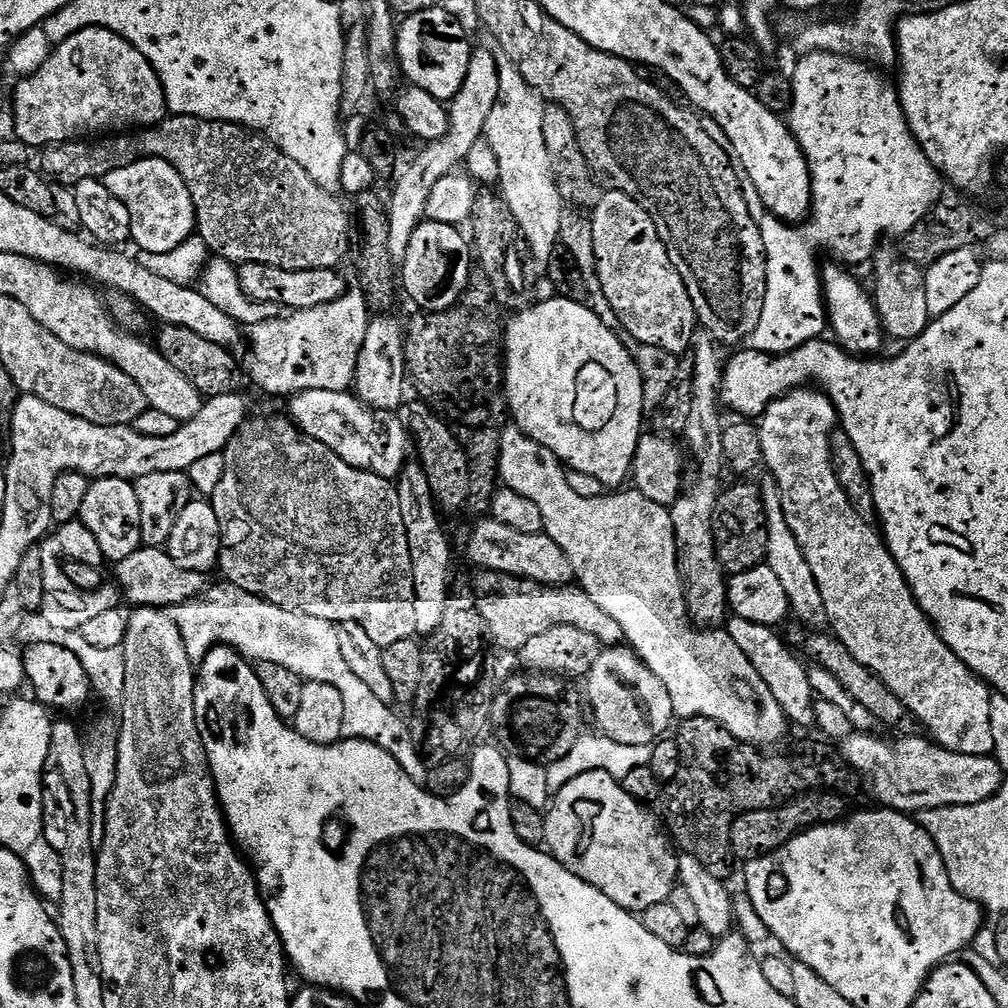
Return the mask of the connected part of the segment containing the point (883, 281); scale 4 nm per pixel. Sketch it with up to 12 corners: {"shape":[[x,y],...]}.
{"shape":[[877,247],[874,303],[885,333],[927,330],[925,269]]}

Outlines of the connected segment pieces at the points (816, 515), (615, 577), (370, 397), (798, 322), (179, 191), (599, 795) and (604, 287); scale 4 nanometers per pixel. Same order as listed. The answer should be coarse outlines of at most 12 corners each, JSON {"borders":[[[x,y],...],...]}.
{"borders":[[[815,387],[762,464],[831,631],[941,748],[993,755],[993,693],[942,642],[832,465]],[[515,426],[498,476],[583,588],[677,717],[787,734],[728,631],[694,626],[669,509],[582,498]],[[373,315],[355,395],[373,410],[405,401],[403,325]],[[758,223],[766,298],[750,348],[783,356],[825,335],[822,280],[807,242]],[[165,160],[110,170],[131,243],[166,254],[198,228],[188,187]],[[617,777],[555,793],[556,863],[639,914],[677,887],[677,853]],[[648,209],[590,213],[599,295],[635,343],[683,357],[698,321]]]}

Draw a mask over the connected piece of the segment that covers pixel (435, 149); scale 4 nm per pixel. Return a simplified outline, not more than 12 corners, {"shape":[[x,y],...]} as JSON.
{"shape":[[474,62],[448,129],[401,174],[388,232],[408,243],[434,186],[481,137],[498,104],[499,63]]}

